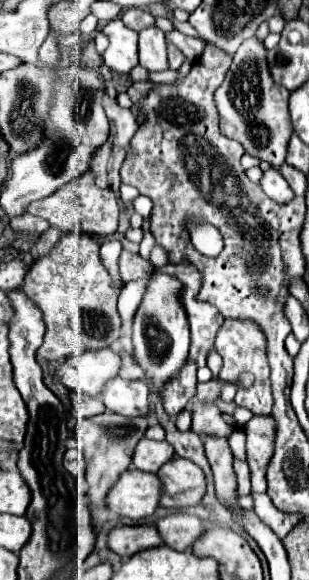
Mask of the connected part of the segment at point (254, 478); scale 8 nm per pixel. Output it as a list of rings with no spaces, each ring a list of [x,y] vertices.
[[[253,416],[245,424],[247,434],[247,464],[251,470],[251,490],[265,492],[265,472],[275,448],[275,420],[273,416]]]

